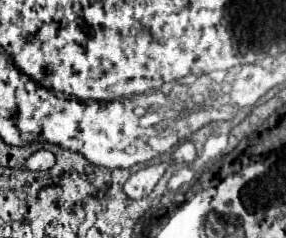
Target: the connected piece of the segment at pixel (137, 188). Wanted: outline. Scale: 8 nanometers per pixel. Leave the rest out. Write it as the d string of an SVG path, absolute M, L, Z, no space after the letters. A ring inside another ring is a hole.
M155 164L155 166L147 166L139 172L135 172L127 184L125 184L125 194L129 198L145 198L151 194L151 190L155 188L155 184L159 182L159 178L163 176L167 164Z

